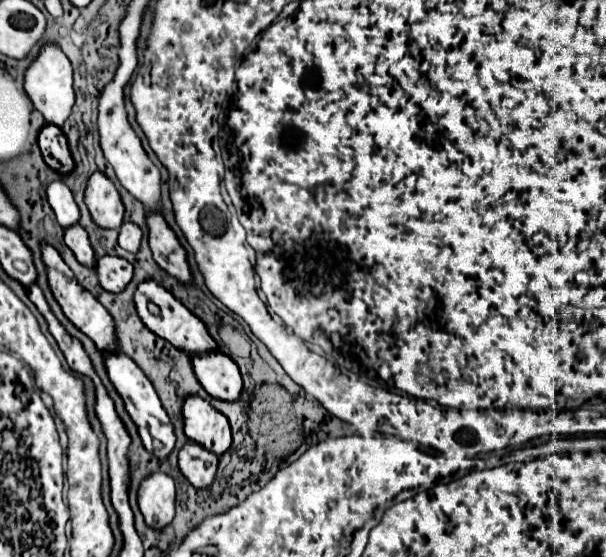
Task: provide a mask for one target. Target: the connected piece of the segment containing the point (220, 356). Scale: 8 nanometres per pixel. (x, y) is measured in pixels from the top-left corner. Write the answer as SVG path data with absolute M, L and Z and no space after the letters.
M220 351L190 355L192 369L198 383L216 399L234 401L242 391L242 377L238 365Z

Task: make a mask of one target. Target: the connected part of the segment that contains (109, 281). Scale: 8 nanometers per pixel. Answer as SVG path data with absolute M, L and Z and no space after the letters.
M104 255L96 261L96 273L98 273L100 285L110 293L120 293L132 279L132 271L134 267L122 257Z

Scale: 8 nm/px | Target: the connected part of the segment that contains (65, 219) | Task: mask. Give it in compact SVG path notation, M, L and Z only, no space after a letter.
M52 181L46 189L46 197L48 197L48 203L56 215L56 221L66 229L68 225L74 225L78 223L80 219L80 211L78 211L78 205L74 201L74 195L72 191L62 183L62 181Z

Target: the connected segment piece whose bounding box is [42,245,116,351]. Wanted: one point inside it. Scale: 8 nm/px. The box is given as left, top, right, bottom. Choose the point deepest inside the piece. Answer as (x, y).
(79, 306)

